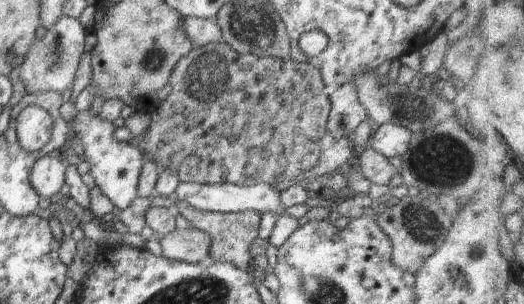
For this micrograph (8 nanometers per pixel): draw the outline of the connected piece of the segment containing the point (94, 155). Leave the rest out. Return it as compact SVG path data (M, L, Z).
M90 110L86 113L78 112L73 120L73 130L76 133L74 144L78 147L81 159L90 165L89 174L94 178L96 186L110 199L114 207L126 209L138 196L137 185L142 171L143 153L128 142L116 141L116 127Z

